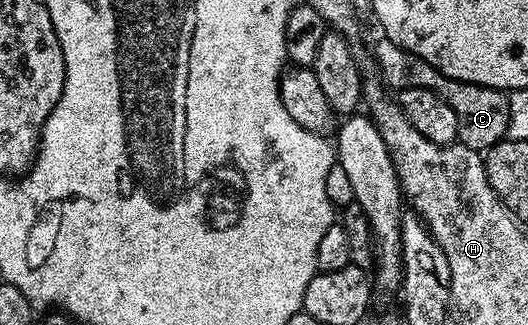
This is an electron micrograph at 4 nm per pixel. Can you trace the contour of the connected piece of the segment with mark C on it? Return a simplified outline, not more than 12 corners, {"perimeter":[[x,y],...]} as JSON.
{"perimeter":[[387,38],[389,89],[425,88],[458,118],[456,139],[483,153],[507,137],[507,91],[444,76]]}

